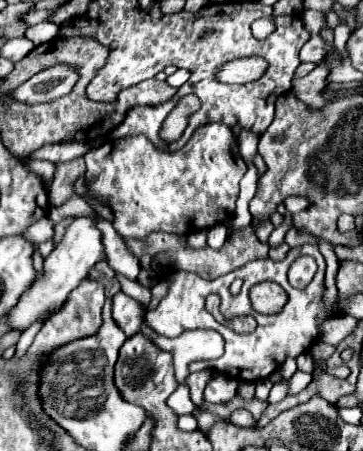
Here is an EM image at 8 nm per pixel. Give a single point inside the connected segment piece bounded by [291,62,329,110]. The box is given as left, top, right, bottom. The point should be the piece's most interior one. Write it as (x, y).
(307, 89)

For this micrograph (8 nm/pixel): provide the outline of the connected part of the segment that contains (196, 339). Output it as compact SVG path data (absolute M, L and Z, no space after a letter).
M142 318L140 332L148 340L152 340L158 348L164 348L166 352L172 354L178 382L184 382L184 378L188 376L190 362L217 359L224 353L225 341L218 332L213 330L186 331L176 338L169 339L158 336Z

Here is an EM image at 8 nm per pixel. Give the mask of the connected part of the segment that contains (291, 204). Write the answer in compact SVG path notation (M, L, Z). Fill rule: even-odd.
M292 196L292 198L286 198L286 208L288 212L296 214L296 212L302 212L302 210L308 210L312 206L312 202L308 198L302 198L302 196Z

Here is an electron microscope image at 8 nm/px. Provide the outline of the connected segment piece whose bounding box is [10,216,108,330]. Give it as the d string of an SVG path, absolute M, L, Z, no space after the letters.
M76 216L74 222L66 228L64 238L56 244L56 248L44 260L44 274L38 274L38 278L30 286L30 290L10 310L10 324L12 324L12 328L14 330L16 328L18 330L26 330L40 316L50 314L56 306L64 304L68 294L88 276L88 272L98 262L108 262L108 258L106 258L104 244L102 244L102 232L96 226L96 218L94 216Z

